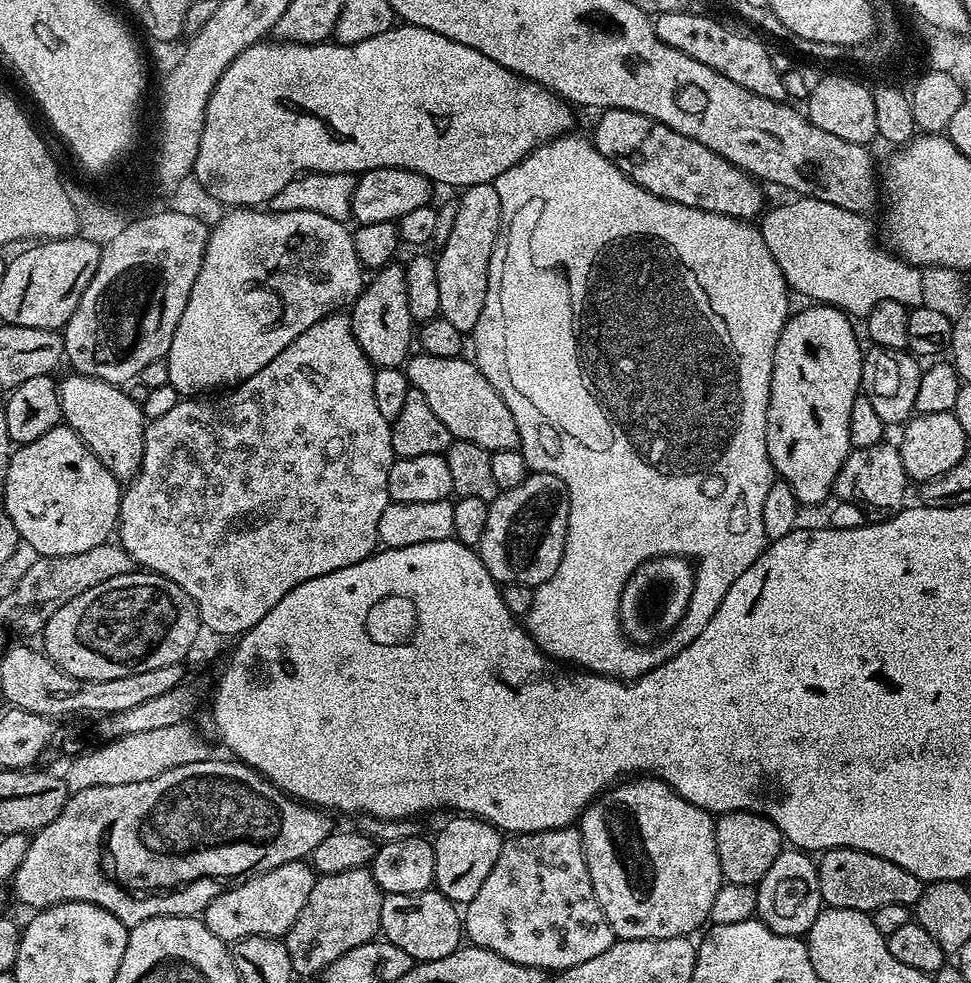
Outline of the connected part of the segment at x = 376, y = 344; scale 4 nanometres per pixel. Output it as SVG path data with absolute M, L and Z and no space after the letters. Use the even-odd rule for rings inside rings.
M393 262L375 273L365 283L359 296L350 305L354 338L362 346L362 354L376 368L398 368L409 359L414 348L414 321L406 302L406 274Z

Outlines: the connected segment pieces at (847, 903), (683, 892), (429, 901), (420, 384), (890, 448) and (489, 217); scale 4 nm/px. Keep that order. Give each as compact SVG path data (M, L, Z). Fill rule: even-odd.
M832 848L819 857L816 873L820 883L821 901L829 908L845 908L869 914L876 912L878 906L893 904L914 906L922 898L926 887L910 870L894 866L886 858L878 858L869 852L859 852L853 848Z
M628 778L617 783L606 792L600 793L583 812L578 821L580 837L584 843L584 861L590 870L590 882L594 886L594 894L602 906L602 914L606 914L606 922L610 922L612 933L622 940L669 940L679 936L691 937L692 931L699 924L709 923L710 906L714 906L714 894L718 894L722 883L718 850L716 849L716 822L713 813L705 808L686 802L668 784L655 778Z
M435 890L418 894L387 894L382 902L380 932L383 939L406 950L415 962L446 958L462 944L462 912L450 898Z
M423 354L413 355L406 364L409 385L422 390L426 402L430 402L430 410L442 418L442 426L450 430L453 438L474 442L490 453L519 448L520 435L518 426L514 426L514 414L510 414L498 390L490 386L475 363L471 359L464 359L460 356L434 358Z
M881 442L865 448L853 448L844 465L838 470L834 485L834 496L837 501L846 504L858 504L865 509L881 508L881 513L888 514L893 510L905 507L904 495L908 492L910 481L902 466L902 454L895 443Z
M495 183L475 184L463 189L457 199L457 213L450 236L444 244L439 245L436 256L438 270L438 306L440 315L451 322L458 331L471 334L478 326L478 318L482 314L482 306L486 306L486 290L488 289L488 271L490 258L496 245L496 239L502 231L502 202L498 198Z

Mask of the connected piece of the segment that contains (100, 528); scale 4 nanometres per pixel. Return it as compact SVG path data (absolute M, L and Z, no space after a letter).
M57 426L46 430L42 438L34 438L34 442L19 445L13 451L9 473L2 485L4 500L2 507L14 522L16 533L21 541L29 543L41 556L65 556L66 554L82 554L94 546L109 543L108 536L117 531L120 518L121 481L116 475L94 455L82 437L70 427Z

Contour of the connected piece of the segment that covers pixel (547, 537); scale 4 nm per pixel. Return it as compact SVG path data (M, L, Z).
M532 472L518 486L505 488L495 496L488 505L486 526L482 531L478 545L480 561L486 570L496 579L496 583L525 584L535 589L536 585L546 582L558 570L558 562L562 562L562 554L566 546L568 533L568 488L549 472Z

